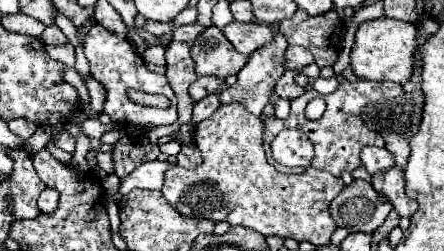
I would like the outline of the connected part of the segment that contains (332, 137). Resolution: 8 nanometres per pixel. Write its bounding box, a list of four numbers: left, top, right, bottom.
[265,80,395,176]

